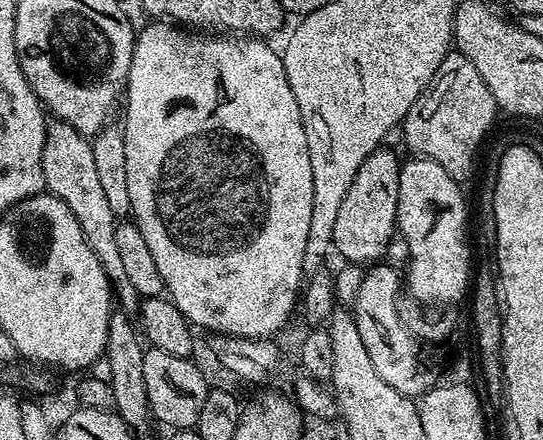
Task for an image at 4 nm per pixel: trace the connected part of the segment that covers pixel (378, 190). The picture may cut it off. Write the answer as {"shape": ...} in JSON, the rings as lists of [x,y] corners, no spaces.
{"shape":[[[381,147],[368,154],[362,167],[358,167],[354,181],[346,191],[346,199],[342,199],[338,219],[334,222],[332,247],[337,254],[340,252],[344,256],[345,262],[361,267],[379,262],[393,241],[398,229],[396,212],[401,164],[401,158],[396,158],[387,147]]]}

